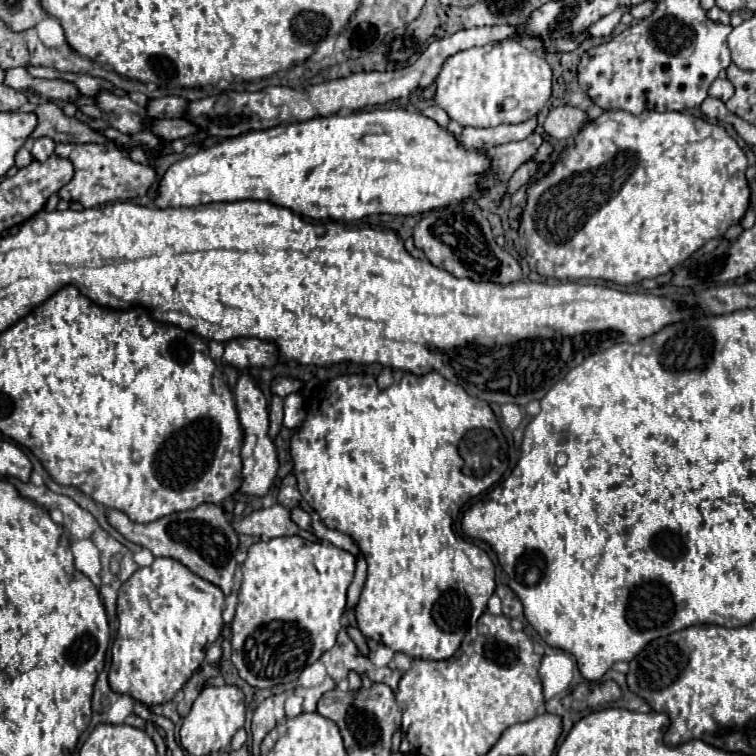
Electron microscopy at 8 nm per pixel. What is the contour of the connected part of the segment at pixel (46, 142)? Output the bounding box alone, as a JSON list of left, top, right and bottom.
[30,137,56,161]

